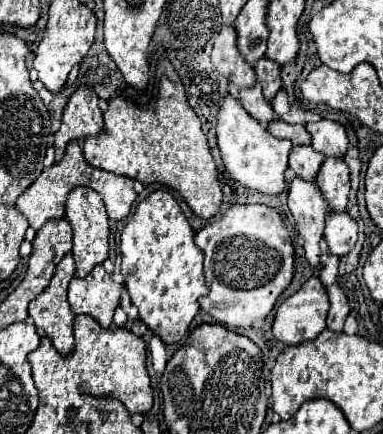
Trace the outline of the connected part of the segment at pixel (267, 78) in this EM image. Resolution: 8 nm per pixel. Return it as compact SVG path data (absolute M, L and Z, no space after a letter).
M262 58L262 60L258 60L258 64L254 66L254 70L256 70L256 80L262 84L262 92L264 92L266 102L272 102L274 96L278 94L278 90L282 88L280 66L274 64L268 58Z

